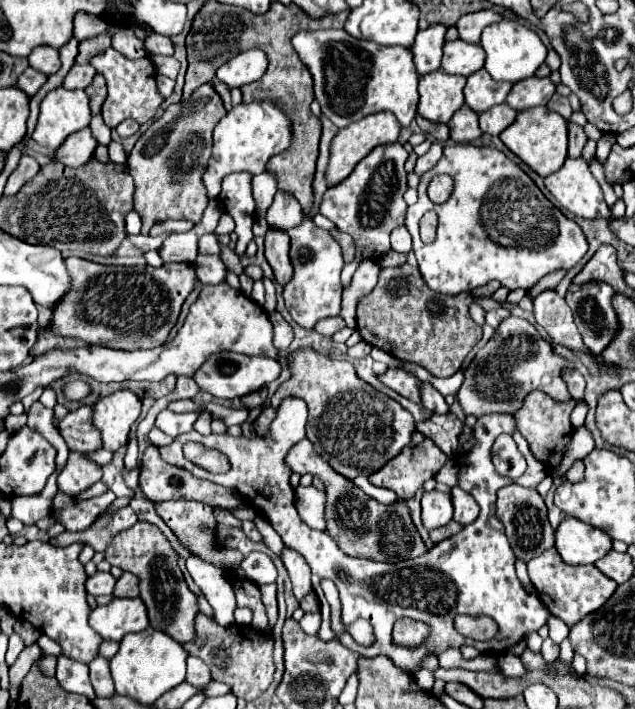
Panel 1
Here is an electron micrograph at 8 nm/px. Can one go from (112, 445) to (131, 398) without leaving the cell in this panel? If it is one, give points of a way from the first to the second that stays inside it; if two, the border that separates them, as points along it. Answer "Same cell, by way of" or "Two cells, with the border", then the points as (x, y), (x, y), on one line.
Same cell, by way of (117, 422)

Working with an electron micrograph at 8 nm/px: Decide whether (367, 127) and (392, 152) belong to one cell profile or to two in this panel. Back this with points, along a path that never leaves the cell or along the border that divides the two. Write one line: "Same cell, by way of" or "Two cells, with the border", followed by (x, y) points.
Two cells, with the border (329, 187), (334, 187), (341, 183), (343, 179), (346, 179), (353, 172), (357, 163), (364, 159), (375, 147), (397, 142)

